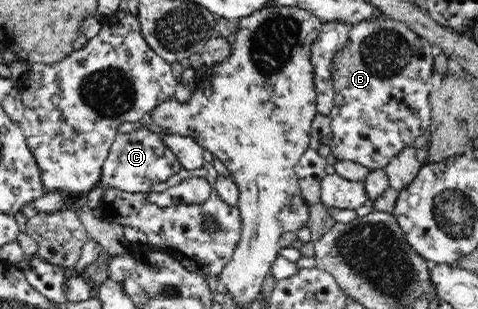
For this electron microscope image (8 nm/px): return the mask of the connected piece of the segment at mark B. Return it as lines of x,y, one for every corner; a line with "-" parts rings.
386,17
382,20
372,20
372,22
358,23
351,28
347,44
336,52
332,64
332,81
333,81
333,109
329,112
331,132
333,141
329,144
331,153
336,160
349,160
350,162
358,162
362,166
366,166
369,170
383,169
400,151
406,147
412,147
412,142
426,134
427,129
431,125
431,92
432,74
434,68
432,67
434,54
432,54
432,44
426,39
420,38
412,30
408,29
406,24
402,24
392,18

